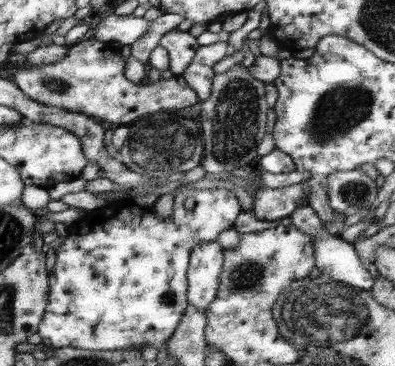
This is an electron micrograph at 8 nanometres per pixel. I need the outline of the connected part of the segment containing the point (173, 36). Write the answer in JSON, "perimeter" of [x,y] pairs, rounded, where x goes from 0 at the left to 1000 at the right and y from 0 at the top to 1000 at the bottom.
{"perimeter":[[[430,82],[408,101],[403,123],[425,137],[428,191],[443,210],[461,208],[491,158],[504,120],[478,85]]]}

